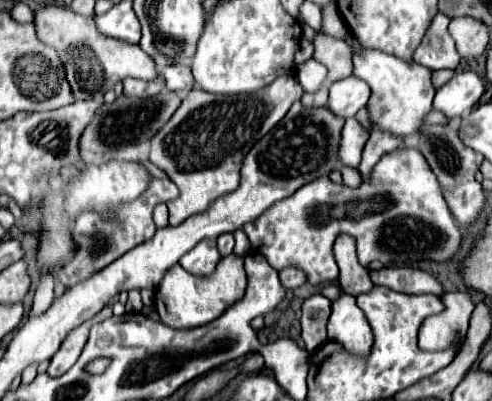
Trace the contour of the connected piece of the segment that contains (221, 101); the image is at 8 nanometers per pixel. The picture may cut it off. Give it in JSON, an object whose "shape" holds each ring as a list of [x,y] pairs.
{"shape":[[[280,76],[270,88],[262,88],[262,92],[254,94],[218,96],[200,88],[190,90],[180,108],[150,140],[150,162],[164,170],[180,190],[178,198],[166,204],[170,210],[170,224],[178,226],[188,216],[206,212],[218,196],[234,192],[240,182],[242,162],[250,148],[286,116],[302,94],[304,90],[298,80],[288,76]]]}

